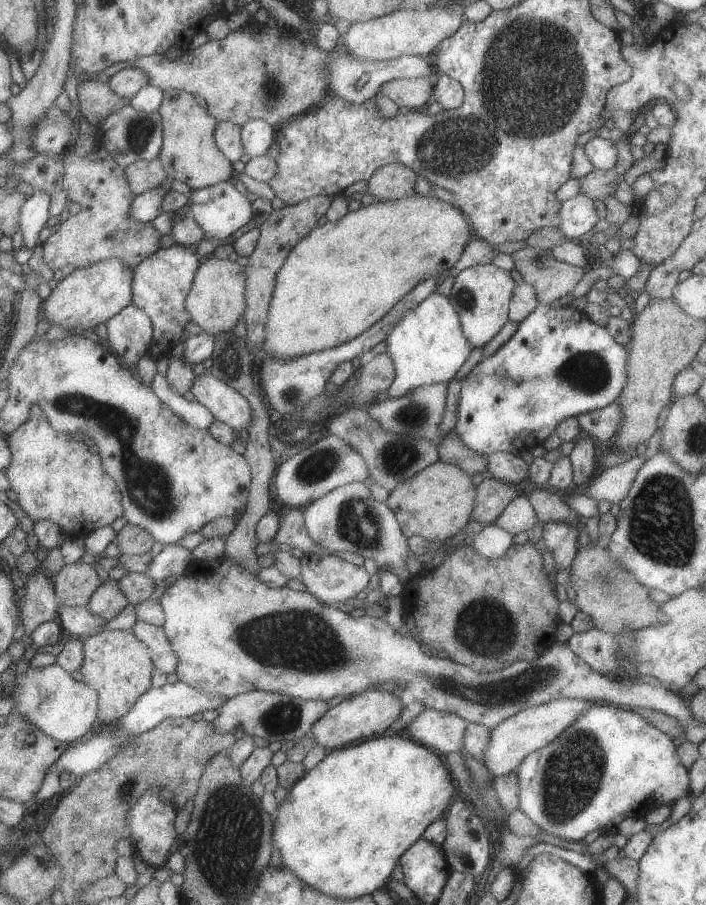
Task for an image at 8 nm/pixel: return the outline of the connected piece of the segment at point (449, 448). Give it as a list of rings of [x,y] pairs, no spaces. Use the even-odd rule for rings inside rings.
[[[454,429],[441,438],[441,444],[437,447],[437,452],[441,461],[457,465],[470,476],[477,473],[484,476],[488,474],[487,455],[469,450],[461,442],[461,438],[455,434]]]

